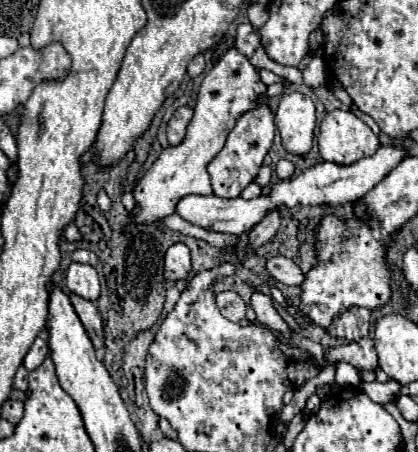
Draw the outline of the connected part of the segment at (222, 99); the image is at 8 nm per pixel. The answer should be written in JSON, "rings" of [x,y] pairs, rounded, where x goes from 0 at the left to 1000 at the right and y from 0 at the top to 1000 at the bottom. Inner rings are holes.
{"rings":[[[550,106],[526,137],[488,168],[474,204],[474,226],[464,239],[464,261],[450,274],[445,305],[431,323],[397,327],[378,354],[349,376],[344,394],[325,407],[321,434],[325,434],[325,465],[316,469],[321,487],[364,487],[378,491],[383,482],[416,473],[421,442],[431,434],[450,429],[478,429],[502,434],[502,389],[493,381],[493,367],[502,354],[536,327],[536,314],[545,296],[555,292],[569,261],[603,239],[641,230],[636,186],[622,177],[612,150],[598,142],[598,133],[574,119],[565,106]]]}

